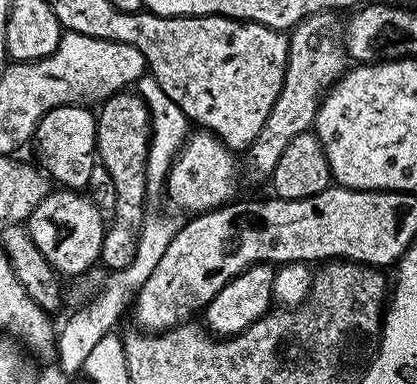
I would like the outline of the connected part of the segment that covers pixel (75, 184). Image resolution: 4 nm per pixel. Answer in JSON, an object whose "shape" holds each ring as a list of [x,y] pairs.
{"shape":[[[78,105],[53,107],[53,111],[49,111],[37,123],[33,138],[33,146],[35,145],[35,153],[39,156],[38,164],[42,172],[52,182],[59,181],[55,183],[76,191],[86,190],[86,185],[95,173],[95,167],[97,169],[98,127],[96,114],[91,112],[90,108]]]}

